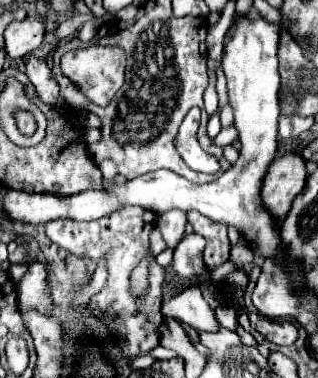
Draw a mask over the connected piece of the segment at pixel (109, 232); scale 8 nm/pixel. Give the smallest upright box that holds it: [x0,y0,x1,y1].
[44,207,166,358]

